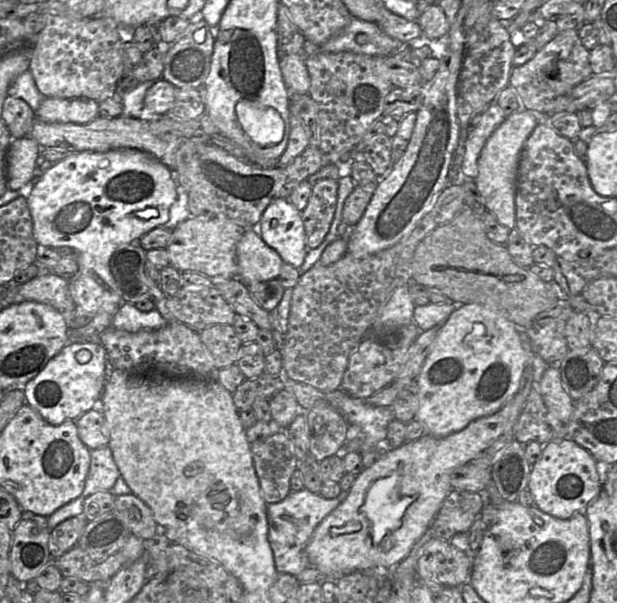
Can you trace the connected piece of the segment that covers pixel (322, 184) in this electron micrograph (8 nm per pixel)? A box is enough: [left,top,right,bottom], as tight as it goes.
[301,179,338,249]

